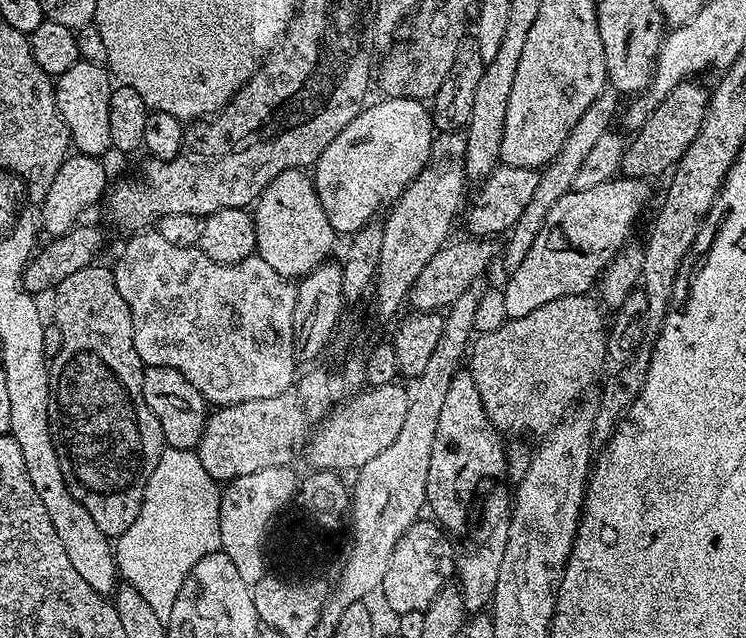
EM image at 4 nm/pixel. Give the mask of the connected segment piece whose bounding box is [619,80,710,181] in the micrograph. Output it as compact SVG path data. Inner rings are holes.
M694 80L684 81L676 86L651 112L650 118L634 134L633 141L627 143L619 171L625 179L651 180L675 167L690 142L697 137L705 118L710 94L696 83Z

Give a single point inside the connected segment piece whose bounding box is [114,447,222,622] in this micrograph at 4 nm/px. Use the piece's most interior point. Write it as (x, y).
(179, 524)

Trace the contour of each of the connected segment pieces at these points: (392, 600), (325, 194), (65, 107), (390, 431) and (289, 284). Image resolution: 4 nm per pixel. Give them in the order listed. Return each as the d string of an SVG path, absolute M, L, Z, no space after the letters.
M431 518L414 521L406 534L398 538L394 554L390 554L390 566L386 566L386 578L378 589L379 595L384 595L389 610L397 617L411 612L424 613L441 589L453 579L456 562L454 548L452 552L452 544L448 540L451 540L449 533Z
M389 96L387 98L380 98L377 104L370 104L371 103L361 107L359 114L344 127L342 134L338 134L338 138L334 138L334 142L330 142L330 146L326 146L326 150L322 150L322 154L316 159L314 165L314 183L316 186L316 193L318 194L318 202L322 202L322 210L326 210L326 218L337 234L344 234L344 232L345 234L351 234L358 230L362 230L362 226L373 223L373 221L377 219L376 211L378 211L379 208L381 208L381 210L387 209L389 205L403 194L408 183L424 169L429 158L430 150L432 149L432 142L434 139L432 114L421 101L411 100L405 96Z
M80 59L77 64L70 66L70 70L66 70L66 74L55 77L54 87L58 114L62 114L68 127L71 147L82 155L103 157L103 152L112 148L110 94L114 80L109 69Z
M393 382L377 388L365 387L345 404L337 403L328 415L320 421L306 445L306 457L313 469L324 469L339 474L347 468L359 470L375 458L381 450L386 450L398 438L402 430L402 418L406 418L407 399L402 395L399 383Z
M145 230L127 237L124 249L120 252L116 264L111 265L112 277L118 286L118 294L126 302L126 306L132 315L132 325L134 326L134 350L138 350L140 363L145 366L170 366L170 370L178 370L191 382L205 400L212 406L223 406L226 404L237 404L238 402L251 402L254 398L274 398L274 394L282 394L298 375L296 362L298 363L298 353L294 346L294 302L296 301L296 284L291 279L278 270L262 262L262 258L255 254L247 256L237 264L223 264L214 262L202 254L199 246L183 248L174 246L174 242L166 242L158 230Z

